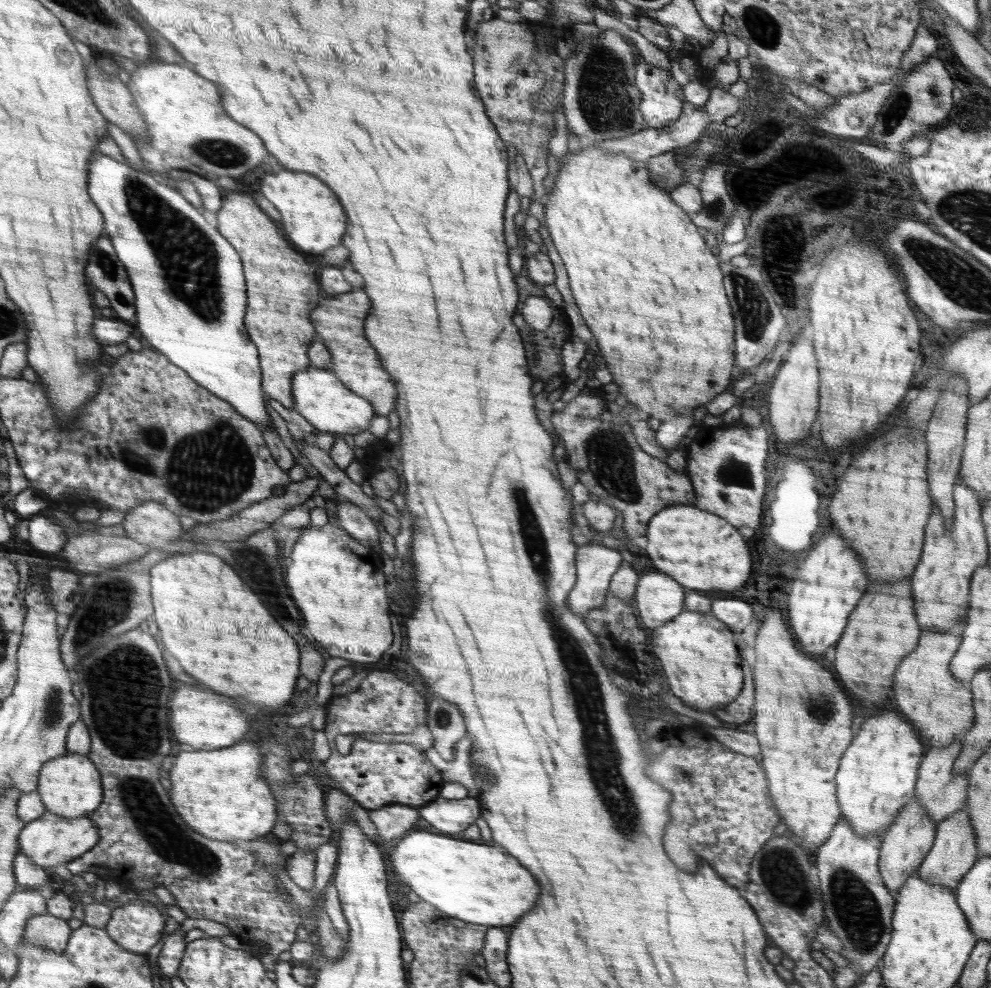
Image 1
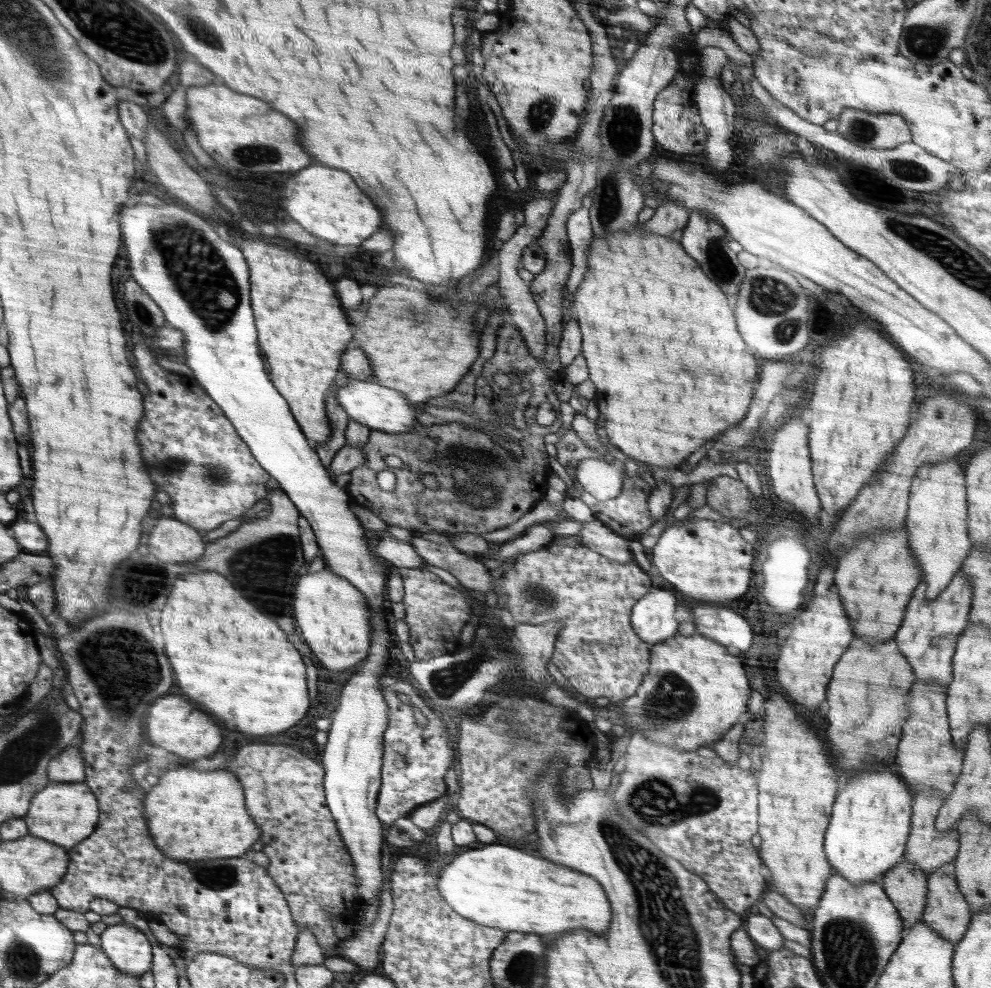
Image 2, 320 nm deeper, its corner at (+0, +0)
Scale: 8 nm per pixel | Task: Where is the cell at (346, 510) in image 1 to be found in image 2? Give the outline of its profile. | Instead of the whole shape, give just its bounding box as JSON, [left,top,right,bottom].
[376,533,426,568]

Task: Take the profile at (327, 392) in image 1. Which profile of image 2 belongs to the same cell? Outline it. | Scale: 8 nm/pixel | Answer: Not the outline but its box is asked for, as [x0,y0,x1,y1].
[336,379,416,433]

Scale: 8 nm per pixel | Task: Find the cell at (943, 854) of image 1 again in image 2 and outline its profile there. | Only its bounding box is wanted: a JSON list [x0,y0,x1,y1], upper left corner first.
[921,860,972,945]

